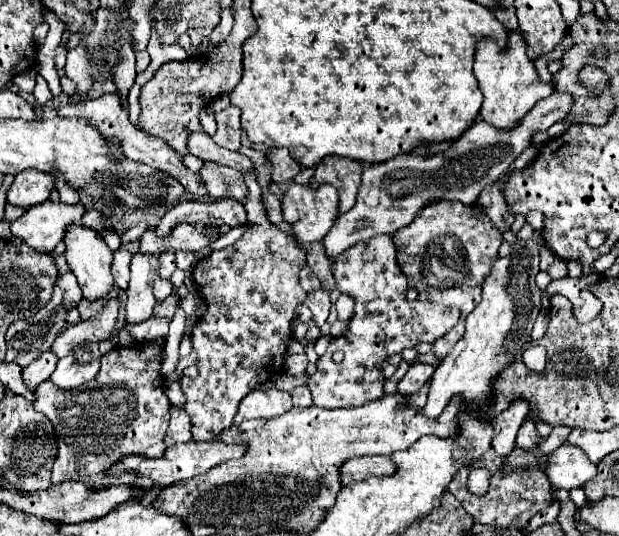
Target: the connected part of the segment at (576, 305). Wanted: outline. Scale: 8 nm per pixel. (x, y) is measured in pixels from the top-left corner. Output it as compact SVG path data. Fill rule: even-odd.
M589 274L589 276L579 276L579 278L571 278L565 276L561 280L553 280L547 286L547 294L563 294L571 300L573 304L573 314L575 318L585 324L589 320L593 320L599 312L601 312L601 302L599 298L591 292L591 284L595 284L599 280L597 274Z

